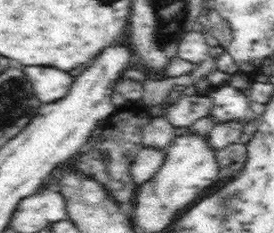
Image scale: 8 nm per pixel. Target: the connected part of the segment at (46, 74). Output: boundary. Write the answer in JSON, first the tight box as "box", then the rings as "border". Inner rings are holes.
{"box":[26,66,74,104],"border":[[[26,66],[26,76],[28,80],[32,82],[32,90],[40,102],[44,104],[50,104],[54,101],[60,100],[63,96],[66,96],[67,92],[70,92],[71,84],[74,84],[74,75],[70,71],[60,70],[60,68],[34,68],[34,66]]]}

